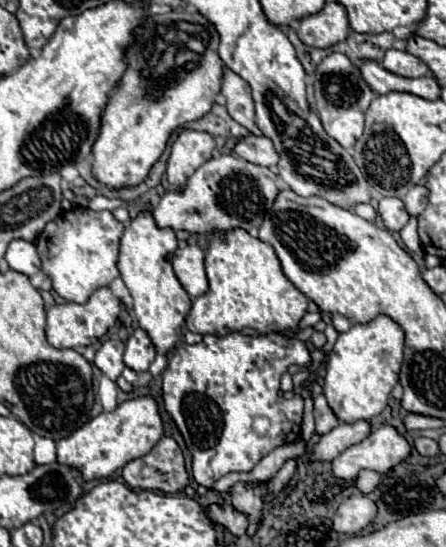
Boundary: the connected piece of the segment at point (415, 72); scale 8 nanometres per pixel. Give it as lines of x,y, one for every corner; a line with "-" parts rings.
390,48
386,52
382,66
386,70
406,76
406,78
420,78
420,76
426,76
426,72
428,72
428,66
418,56
408,54
404,50
394,50
394,48

